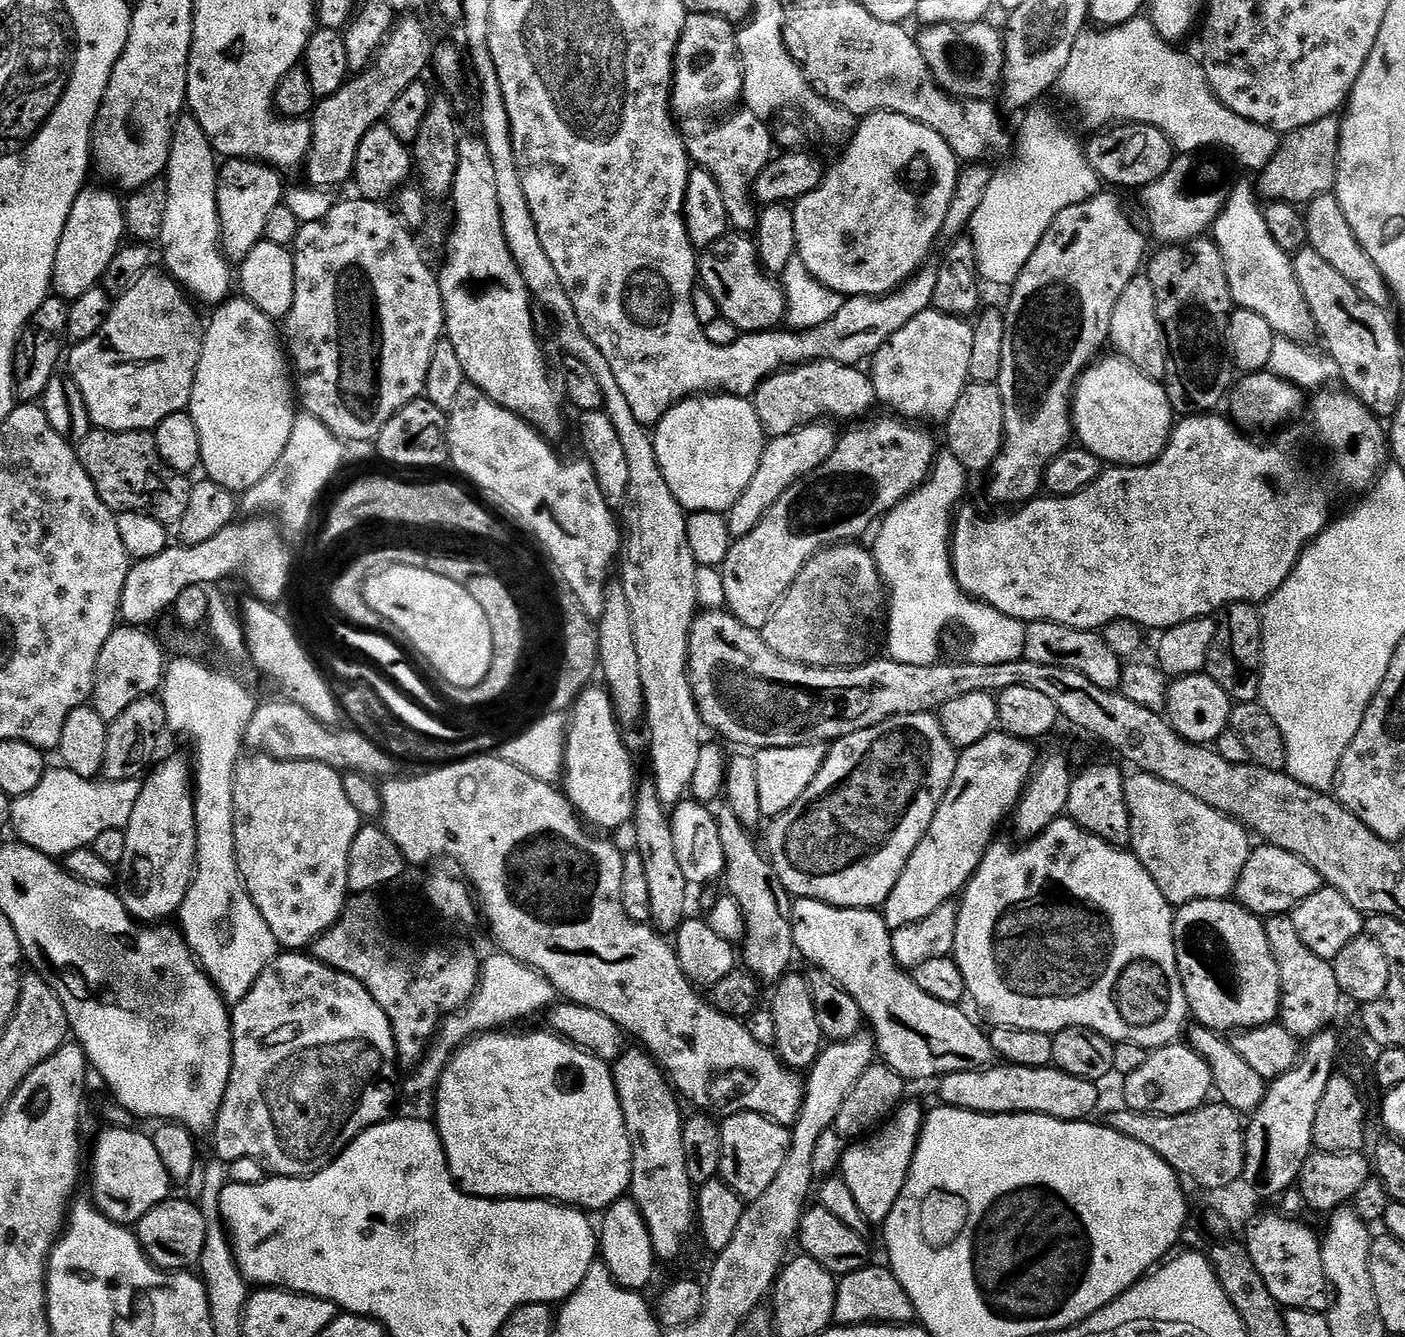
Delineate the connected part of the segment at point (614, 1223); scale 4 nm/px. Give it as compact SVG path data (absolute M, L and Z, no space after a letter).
M621 1198L609 1208L603 1209L604 1221L598 1224L598 1256L610 1270L613 1280L632 1292L640 1292L652 1280L658 1261L654 1242L650 1242L650 1230L646 1218L631 1198Z

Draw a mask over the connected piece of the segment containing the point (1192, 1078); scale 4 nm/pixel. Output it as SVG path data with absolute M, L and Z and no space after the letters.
M1177 1042L1155 1049L1148 1061L1126 1076L1123 1103L1136 1112L1153 1112L1163 1116L1186 1114L1209 1103L1213 1095L1212 1067L1187 1043Z

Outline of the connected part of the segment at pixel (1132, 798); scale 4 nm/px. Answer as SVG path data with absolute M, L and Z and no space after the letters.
M1139 770L1131 774L1124 778L1132 831L1130 850L1142 862L1142 866L1146 866L1150 878L1158 882L1158 890L1162 890L1164 897L1173 906L1188 904L1192 900L1229 899L1236 891L1242 866L1246 866L1246 858L1253 850L1253 845L1248 844L1250 836L1244 825L1239 820L1206 806L1206 802L1198 802L1194 794L1186 794L1186 790L1178 790L1178 786L1170 786L1170 782L1162 782Z

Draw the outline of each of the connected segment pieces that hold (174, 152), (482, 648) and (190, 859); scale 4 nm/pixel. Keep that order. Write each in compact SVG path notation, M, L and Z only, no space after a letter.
M181 118L171 129L172 142L166 169L166 183L169 198L166 201L166 214L162 223L162 234L158 245L164 251L164 264L169 276L187 290L197 301L219 306L229 299L231 288L234 288L234 268L220 246L220 219L218 218L218 194L216 178L218 175L218 153L213 150L206 130L198 126L191 118Z
M408 563L389 564L373 571L364 581L370 610L390 618L441 681L462 688L478 686L486 678L492 658L490 623L485 611L457 580L432 572L431 567L415 568Z
M164 760L147 773L148 781L145 779L141 783L133 814L130 815L127 828L123 830L125 856L118 865L118 891L121 902L137 922L164 922L169 919L167 916L175 917L180 911L184 895L192 885L192 874L196 870L196 802L194 772L189 761L185 760Z

